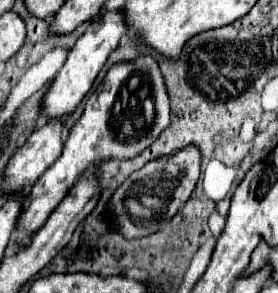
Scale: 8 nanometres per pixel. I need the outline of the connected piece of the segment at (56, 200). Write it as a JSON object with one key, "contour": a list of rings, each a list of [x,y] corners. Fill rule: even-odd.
{"contour":[[[146,54],[132,64],[114,64],[98,90],[88,98],[82,118],[70,130],[58,160],[38,178],[22,202],[22,212],[16,222],[16,242],[28,244],[32,236],[46,224],[48,216],[62,202],[66,192],[86,168],[96,160],[134,158],[146,150],[160,132],[170,124],[170,100],[156,60]]]}

